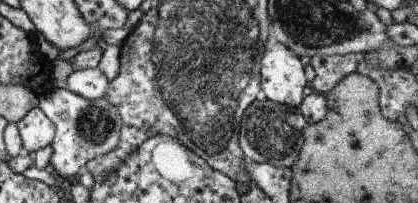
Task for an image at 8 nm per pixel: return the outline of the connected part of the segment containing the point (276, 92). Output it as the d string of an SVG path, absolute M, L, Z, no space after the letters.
M277 39L267 41L260 68L260 87L267 99L291 108L302 103L309 81L299 59Z

